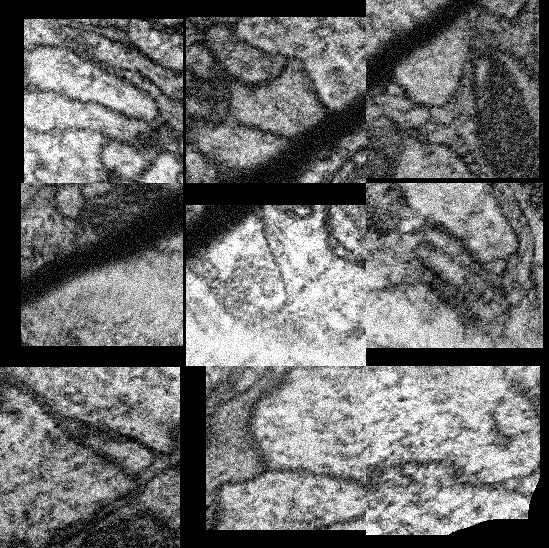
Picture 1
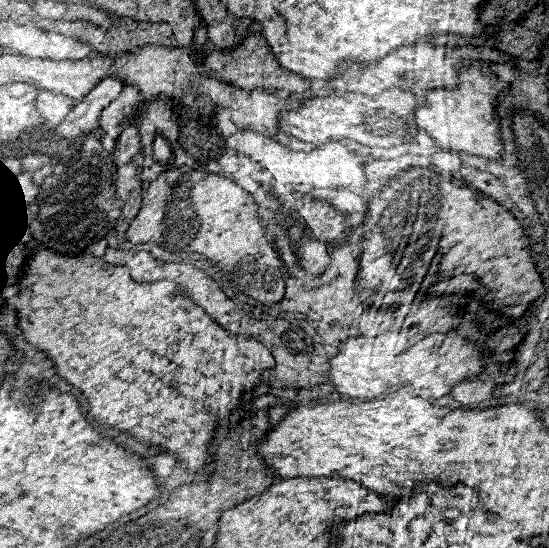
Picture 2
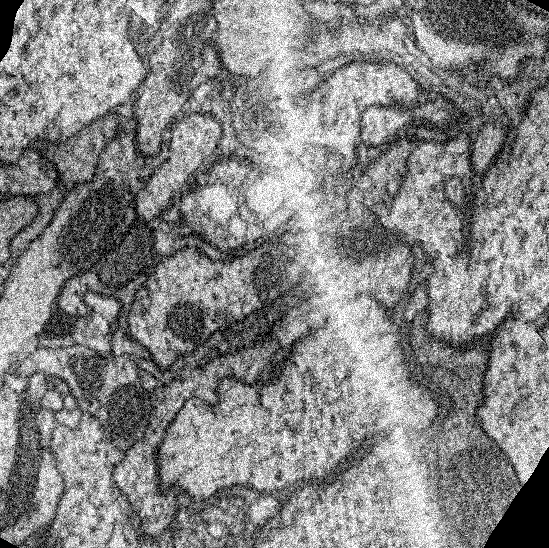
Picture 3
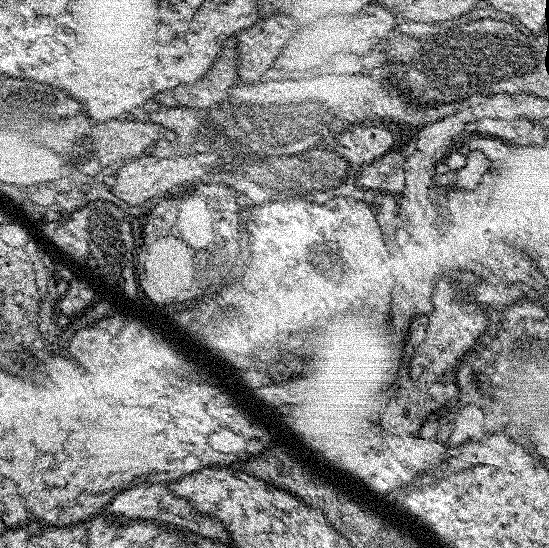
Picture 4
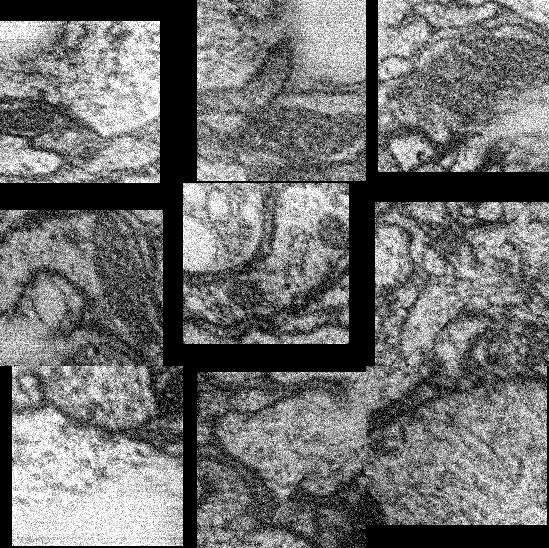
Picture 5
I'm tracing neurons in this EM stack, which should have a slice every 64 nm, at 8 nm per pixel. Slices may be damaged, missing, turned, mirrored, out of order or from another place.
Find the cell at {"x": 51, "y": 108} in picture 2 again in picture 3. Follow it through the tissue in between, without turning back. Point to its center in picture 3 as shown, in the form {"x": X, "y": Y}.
{"x": 18, "y": 385}

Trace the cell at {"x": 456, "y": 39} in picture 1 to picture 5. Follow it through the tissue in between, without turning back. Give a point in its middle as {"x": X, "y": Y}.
{"x": 6, "y": 154}

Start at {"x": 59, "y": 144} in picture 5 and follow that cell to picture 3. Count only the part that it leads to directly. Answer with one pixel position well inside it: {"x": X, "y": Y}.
{"x": 179, "y": 67}

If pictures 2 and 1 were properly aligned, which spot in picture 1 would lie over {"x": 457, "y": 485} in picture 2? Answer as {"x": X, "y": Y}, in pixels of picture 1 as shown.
{"x": 451, "y": 467}

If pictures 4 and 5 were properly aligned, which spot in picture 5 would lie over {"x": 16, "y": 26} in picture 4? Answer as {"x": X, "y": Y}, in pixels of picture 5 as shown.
{"x": 41, "y": 57}

